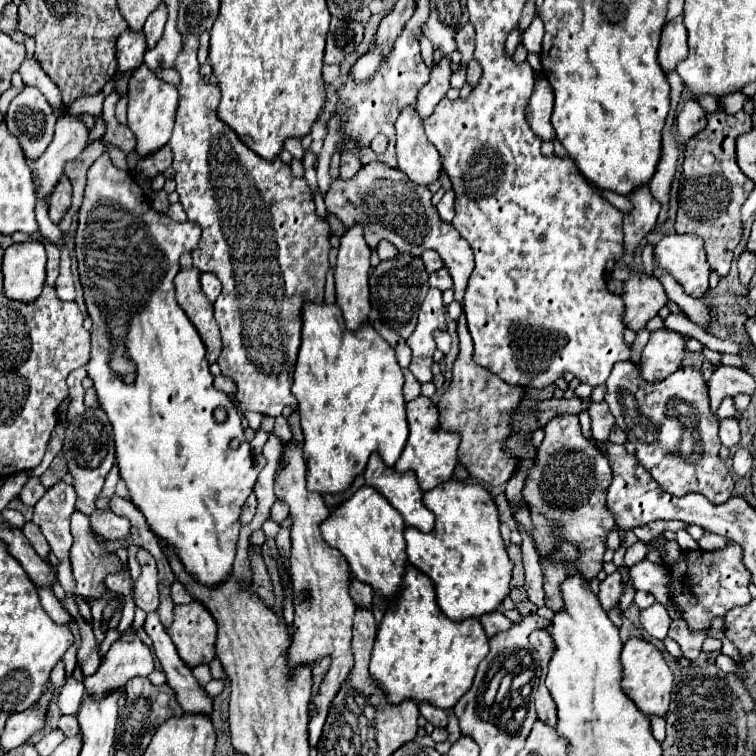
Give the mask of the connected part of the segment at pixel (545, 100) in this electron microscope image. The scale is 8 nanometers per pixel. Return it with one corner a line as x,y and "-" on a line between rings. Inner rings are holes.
537,77
535,89
529,97
529,105
525,109
527,121
535,135
539,135
543,141
553,141
555,133
551,127
551,111
553,111
553,93
549,81

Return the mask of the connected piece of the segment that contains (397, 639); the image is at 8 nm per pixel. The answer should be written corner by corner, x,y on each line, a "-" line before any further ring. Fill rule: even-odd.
407,565
407,573
403,577
403,585
399,589
399,597
395,597
395,603
391,609
385,613
379,629
377,629
377,639
373,647
373,657
371,657
371,677
375,685
385,693
387,701
391,705
399,705
405,699
411,699
415,703
429,703
435,705
443,711
453,709
457,701
471,689
477,665
481,659
489,653
489,639
477,619
465,619
465,621
451,621
441,613
441,609
435,603
435,589
429,577
421,575
421,571
411,569

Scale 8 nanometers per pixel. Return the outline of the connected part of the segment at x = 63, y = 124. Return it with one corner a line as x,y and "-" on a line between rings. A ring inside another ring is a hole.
59,117
49,149
35,161
35,175
39,183
35,193
45,203
49,203
49,197
63,175
65,163
77,159
85,149
87,133
89,129
79,121
79,117

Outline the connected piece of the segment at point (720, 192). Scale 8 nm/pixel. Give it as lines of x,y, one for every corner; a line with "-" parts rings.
713,111
707,117
707,127
687,141
685,163
679,187
679,209
675,219
677,233
699,235
705,241
707,263
711,271
715,271
721,279
729,273
733,249
741,241
743,223
741,223
741,205
753,191
753,181
749,181
735,159
735,139
753,129
751,115
737,113
727,115
721,111

